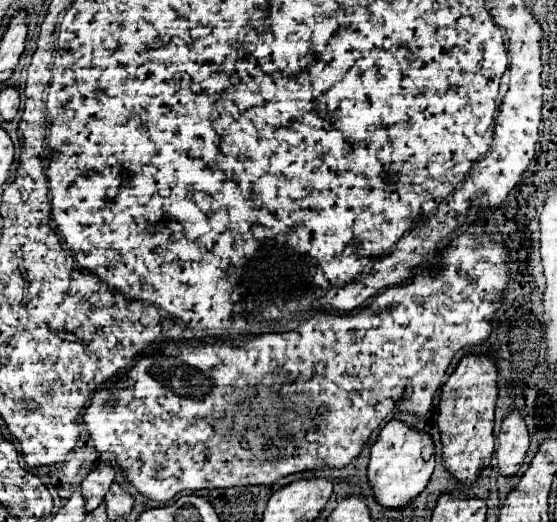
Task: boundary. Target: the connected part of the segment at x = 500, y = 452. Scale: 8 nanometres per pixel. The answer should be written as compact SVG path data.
M510 411L502 423L502 429L498 435L498 449L496 449L498 469L502 477L518 475L524 463L528 445L530 445L530 437L528 437L524 419L520 417L518 411Z

